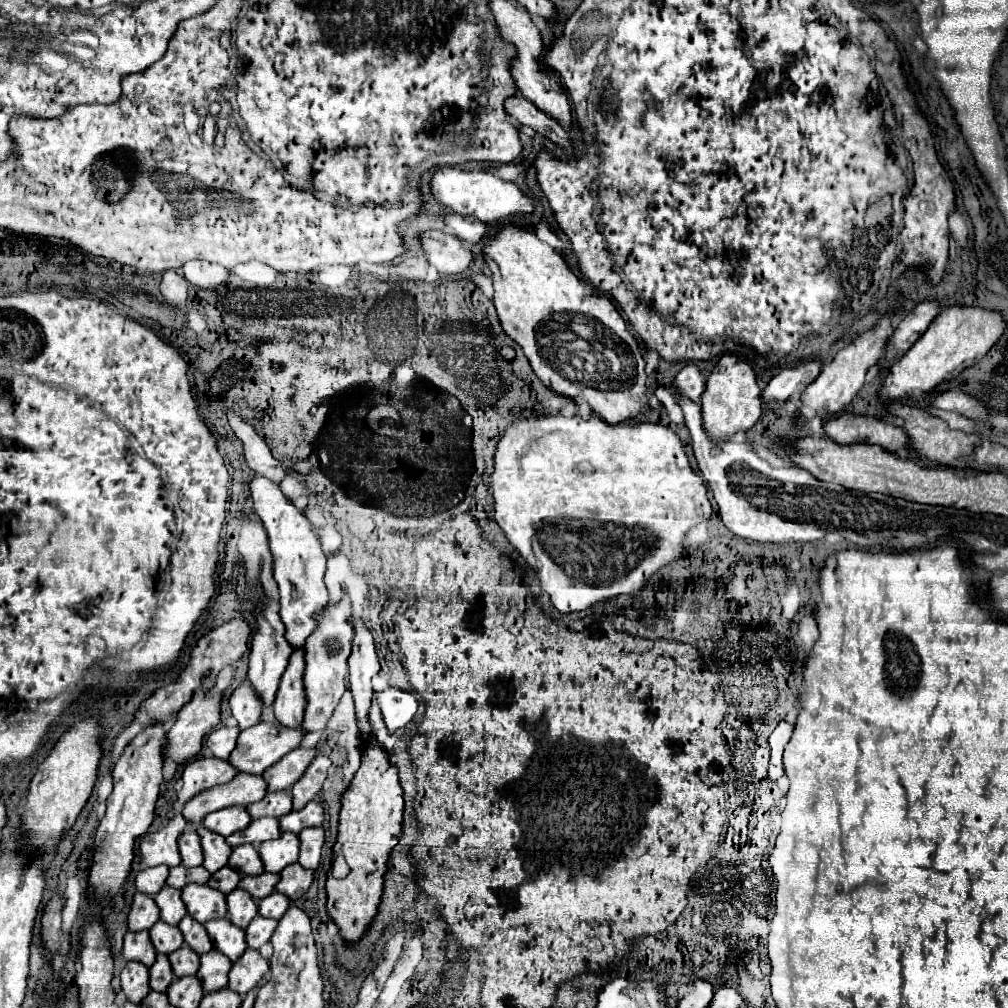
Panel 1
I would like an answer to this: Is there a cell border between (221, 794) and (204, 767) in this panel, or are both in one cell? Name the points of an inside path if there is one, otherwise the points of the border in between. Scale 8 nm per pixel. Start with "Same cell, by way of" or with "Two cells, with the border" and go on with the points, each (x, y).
Two cells, with the border (191, 798), (194, 795), (198, 795), (198, 793), (204, 792), (206, 789), (226, 784), (237, 775), (237, 772)

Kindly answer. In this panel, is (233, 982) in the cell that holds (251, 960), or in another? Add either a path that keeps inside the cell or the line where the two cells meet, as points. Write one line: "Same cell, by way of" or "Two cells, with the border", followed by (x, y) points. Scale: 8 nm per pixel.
Same cell, by way of (251, 977), (234, 977)

